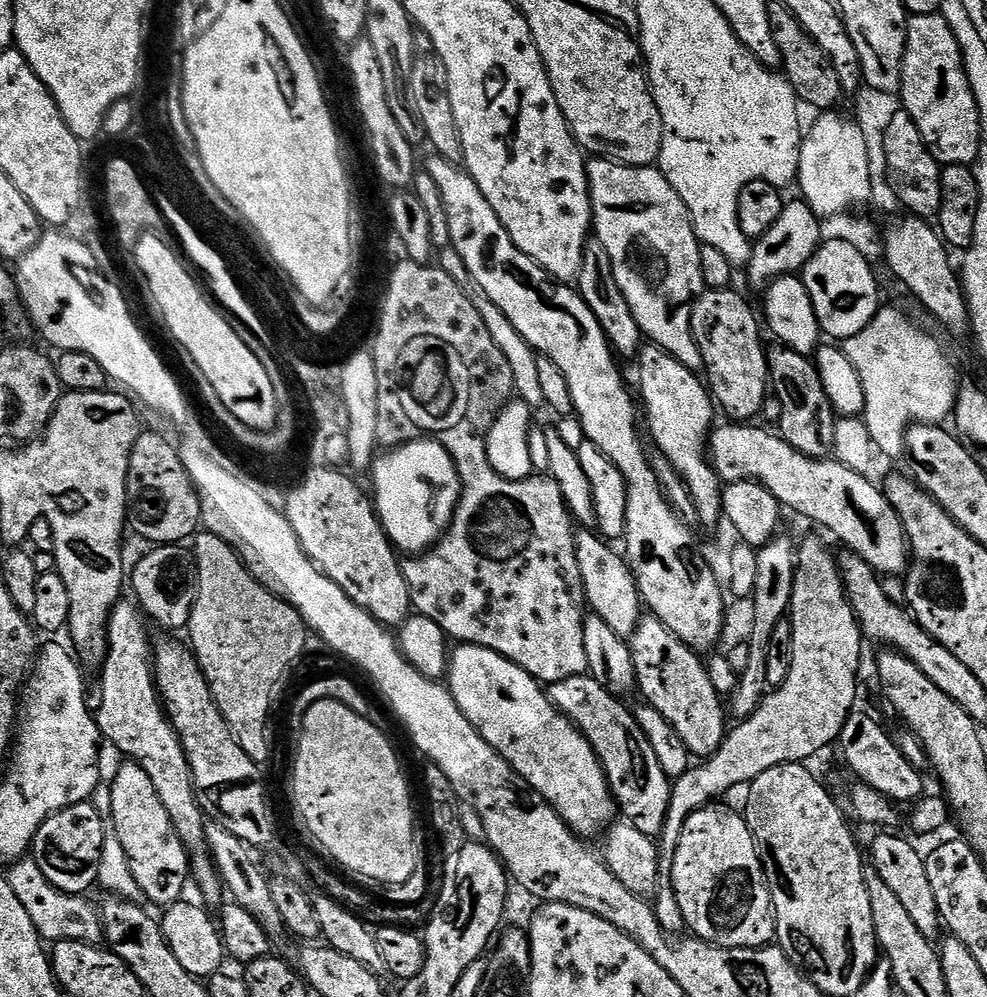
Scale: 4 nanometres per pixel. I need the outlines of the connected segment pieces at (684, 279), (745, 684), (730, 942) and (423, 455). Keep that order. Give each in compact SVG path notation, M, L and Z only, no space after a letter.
M603 158L589 159L586 167L588 190L592 194L594 236L610 253L614 278L618 278L618 290L626 294L626 302L630 302L630 310L634 310L638 326L651 343L678 358L682 366L694 373L703 373L704 359L692 333L691 307L704 295L706 285L702 278L702 245L696 236L696 227L692 225L688 207L684 205L682 198L678 198L674 186L666 182L659 167L629 168L627 164L618 164L614 160Z
M785 534L773 536L768 544L760 547L756 553L758 558L758 574L754 581L754 590L750 597L752 603L752 637L746 640L750 650L750 662L746 662L746 670L739 673L739 684L730 697L730 712L736 718L747 718L754 714L754 710L769 691L766 678L768 665L768 651L772 645L772 635L785 623L792 607L794 594L794 574L796 573L797 541L791 540Z
M709 806L700 808L682 826L682 838L674 854L672 888L676 891L678 906L682 906L684 923L693 928L699 939L716 944L720 948L767 948L776 938L776 918L772 910L772 895L764 864L760 861L760 849L739 811Z
M435 438L412 440L385 451L383 455L370 469L372 488L376 491L374 507L380 524L401 553L423 554L452 525L452 515L460 505L458 470L448 451Z

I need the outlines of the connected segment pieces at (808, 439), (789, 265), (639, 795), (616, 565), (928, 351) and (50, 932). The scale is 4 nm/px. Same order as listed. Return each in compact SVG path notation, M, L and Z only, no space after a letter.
M779 342L773 345L773 348L771 345L767 349L768 379L774 399L780 403L779 435L784 437L787 444L794 446L794 450L810 458L829 459L834 453L834 426L838 417L830 398L826 398L826 390L815 363L805 353Z
M796 198L793 204L792 201L785 203L782 214L778 214L778 222L774 222L774 226L770 226L770 230L766 230L766 234L762 234L752 245L752 257L746 269L749 282L764 290L779 276L790 276L803 270L822 243L820 224L821 217L815 216L803 199Z
M591 674L547 685L546 691L553 706L571 720L586 742L590 742L604 768L608 789L612 791L619 815L627 823L638 826L642 834L659 837L666 822L666 812L670 810L673 781L669 780L662 766L658 766L658 757L650 742L646 742L646 734L642 726L638 726L633 709L628 709L621 697L598 683Z
M580 530L576 533L576 553L578 570L582 570L584 599L587 607L618 634L618 638L631 641L642 619L642 601L632 567L627 559L615 552L609 541L601 538L595 531Z
M881 307L866 326L854 338L843 341L842 347L846 358L858 370L858 378L862 382L864 391L864 411L862 418L870 430L870 438L878 442L878 450L882 454L893 458L905 455L904 436L908 429L918 424L945 423L944 419L953 415L958 395L958 383L956 384L956 372L944 353L944 348L928 332L923 332L910 317L896 308Z
M25 857L9 867L7 871L8 885L14 891L26 914L34 923L43 941L56 943L62 940L82 941L84 944L99 945L103 941L103 919L84 896L70 896L60 892L38 869L34 858Z

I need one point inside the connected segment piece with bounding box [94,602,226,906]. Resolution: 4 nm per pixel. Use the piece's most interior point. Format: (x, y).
(131, 715)

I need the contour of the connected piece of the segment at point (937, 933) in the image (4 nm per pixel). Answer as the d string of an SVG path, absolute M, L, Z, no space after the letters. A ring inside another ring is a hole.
M892 834L877 835L880 837L873 842L870 867L878 874L878 878L882 878L882 882L886 882L886 887L902 901L902 907L910 914L910 919L914 922L914 926L918 926L920 933L922 933L927 940L933 942L939 941L942 936L942 921L940 918L940 911L938 910L938 902L934 899L934 889L930 887L930 878L926 875L924 856L910 841L903 840L900 836L888 835Z

